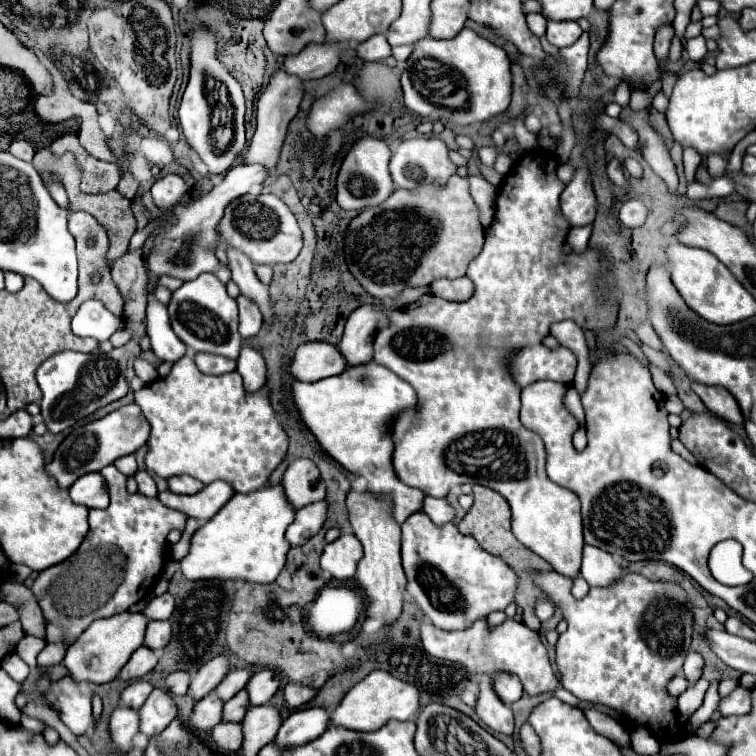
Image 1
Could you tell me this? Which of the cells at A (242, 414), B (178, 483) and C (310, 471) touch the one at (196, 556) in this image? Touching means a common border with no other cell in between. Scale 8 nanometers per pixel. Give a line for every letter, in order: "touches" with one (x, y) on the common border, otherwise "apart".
A: touches (251, 491)
B: apart
C: touches (287, 496)

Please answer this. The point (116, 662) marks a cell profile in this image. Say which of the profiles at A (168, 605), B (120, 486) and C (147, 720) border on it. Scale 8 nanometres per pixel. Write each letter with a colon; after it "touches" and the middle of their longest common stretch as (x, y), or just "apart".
A: touches (145, 615)
B: touches (94, 621)
C: apart

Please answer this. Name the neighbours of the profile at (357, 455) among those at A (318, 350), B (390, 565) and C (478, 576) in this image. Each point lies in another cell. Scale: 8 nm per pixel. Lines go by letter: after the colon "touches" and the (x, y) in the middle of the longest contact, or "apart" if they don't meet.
A: touches (320, 379)
B: touches (391, 503)
C: touches (410, 515)

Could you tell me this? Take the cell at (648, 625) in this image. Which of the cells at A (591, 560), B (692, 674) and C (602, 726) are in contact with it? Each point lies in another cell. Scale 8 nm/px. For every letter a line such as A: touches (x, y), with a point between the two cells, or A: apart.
A: touches (607, 584)
B: touches (684, 659)
C: touches (625, 725)

